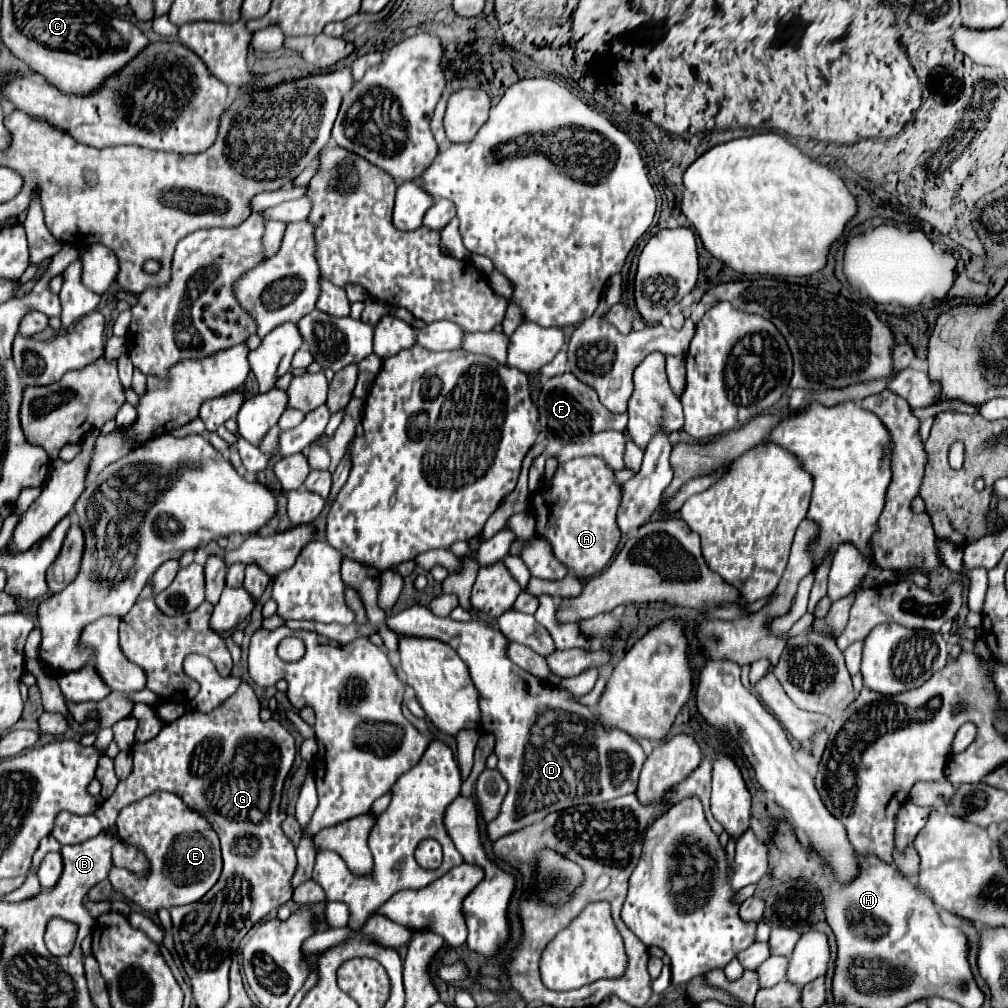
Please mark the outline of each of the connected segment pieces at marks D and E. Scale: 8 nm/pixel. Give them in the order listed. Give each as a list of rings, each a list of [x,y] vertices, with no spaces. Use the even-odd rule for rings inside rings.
[[[415,604],[395,616],[387,616],[387,626],[399,634],[437,638],[449,644],[453,650],[457,650],[457,654],[469,668],[471,680],[479,692],[479,708],[481,708],[479,732],[495,736],[493,752],[499,758],[497,770],[503,774],[503,778],[509,784],[509,790],[505,794],[497,818],[487,824],[491,840],[497,840],[509,832],[539,822],[551,812],[565,810],[577,804],[597,804],[597,802],[615,800],[619,796],[637,790],[639,772],[645,760],[645,752],[639,746],[639,742],[621,730],[611,732],[607,726],[601,726],[601,720],[585,704],[573,700],[573,694],[567,688],[543,684],[537,676],[509,662],[509,656],[505,654],[505,646],[509,646],[509,640],[505,638],[505,634],[501,634],[501,630],[491,628],[477,620],[455,622],[451,618],[441,618],[421,604]]]
[[[155,792],[125,806],[117,818],[117,836],[149,858],[151,874],[137,876],[123,868],[111,868],[109,882],[127,900],[139,904],[147,912],[159,912],[161,908],[171,910],[197,902],[211,890],[221,874],[221,852],[215,830],[201,814],[185,806],[185,802],[171,792]]]

